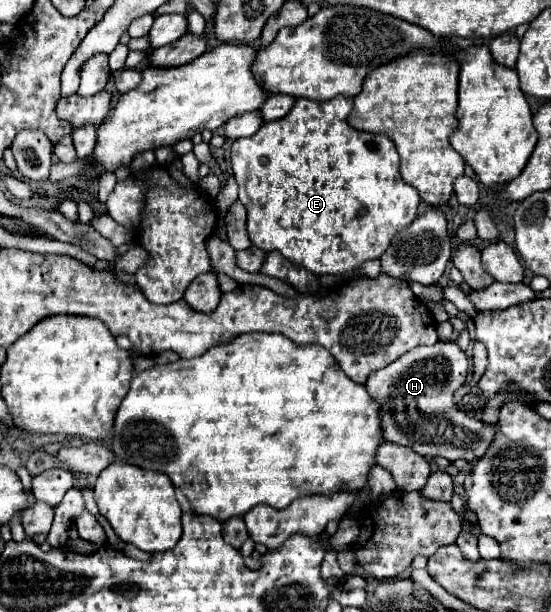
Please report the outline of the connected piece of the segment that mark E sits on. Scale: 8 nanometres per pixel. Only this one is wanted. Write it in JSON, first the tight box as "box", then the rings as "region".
{"box":[230,96,418,276],"region":[[[336,96],[334,100],[330,100],[328,104],[318,104],[314,100],[302,100],[298,98],[294,108],[288,112],[286,118],[282,120],[272,120],[272,122],[264,122],[262,128],[250,136],[250,138],[238,138],[232,144],[232,152],[230,152],[230,164],[232,164],[232,172],[234,178],[238,182],[240,188],[240,202],[244,204],[246,212],[248,212],[248,234],[254,246],[266,250],[266,252],[280,252],[286,260],[290,260],[292,264],[298,264],[318,276],[324,274],[342,274],[348,270],[354,270],[358,266],[362,266],[366,260],[376,260],[382,256],[382,252],[388,248],[390,240],[394,238],[394,234],[402,232],[402,228],[406,228],[414,218],[416,218],[416,210],[418,210],[418,190],[410,184],[406,184],[398,172],[400,166],[400,158],[396,152],[394,142],[384,136],[384,134],[368,134],[368,132],[360,132],[356,128],[352,128],[346,118],[352,110],[352,100],[344,98],[344,96]]]}

